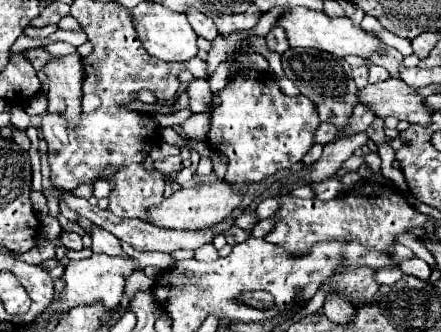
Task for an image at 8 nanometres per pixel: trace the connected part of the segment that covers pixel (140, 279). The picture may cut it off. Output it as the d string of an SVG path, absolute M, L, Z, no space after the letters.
M133 272L133 276L129 276L129 280L125 282L125 292L129 298L133 298L135 292L145 288L153 288L153 280L147 278L143 272Z

